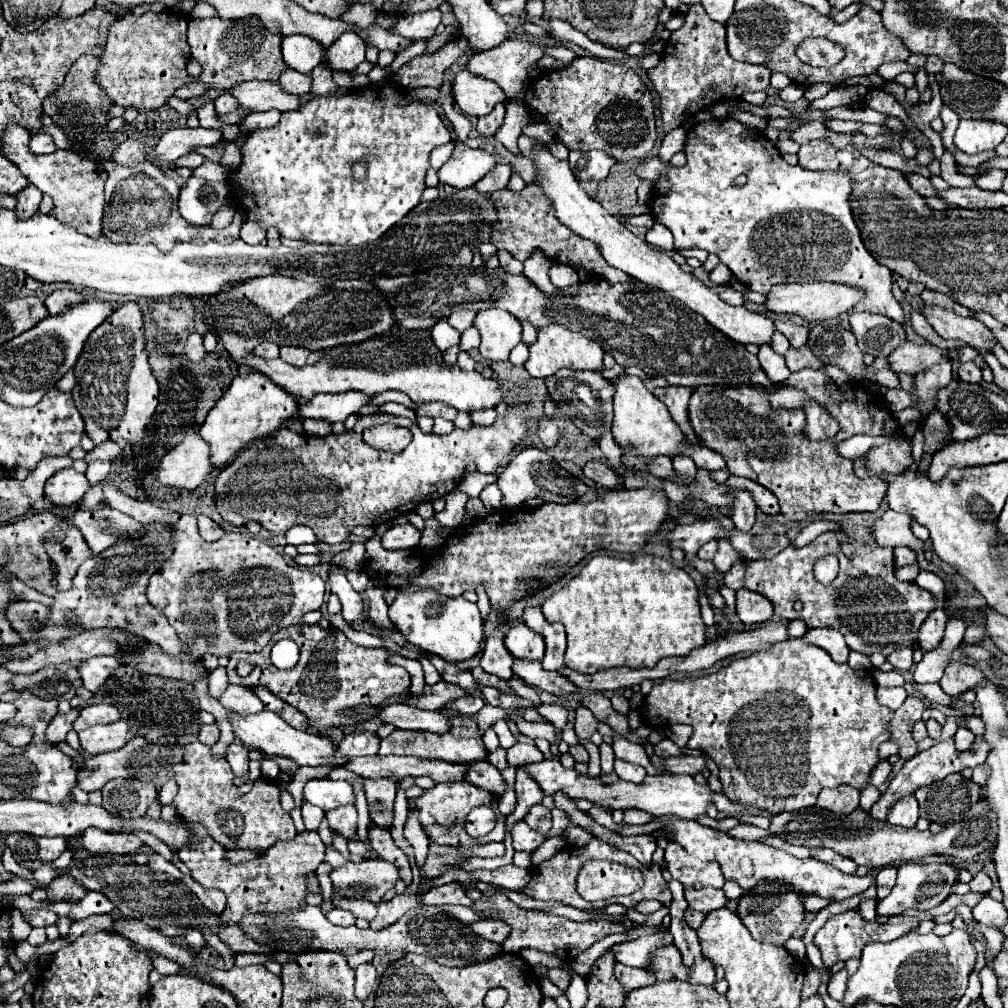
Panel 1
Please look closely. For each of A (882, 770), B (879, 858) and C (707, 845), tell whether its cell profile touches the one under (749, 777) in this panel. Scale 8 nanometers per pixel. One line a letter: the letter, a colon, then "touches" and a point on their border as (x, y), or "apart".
A: touches (873, 770)
B: touches (795, 810)
C: apart

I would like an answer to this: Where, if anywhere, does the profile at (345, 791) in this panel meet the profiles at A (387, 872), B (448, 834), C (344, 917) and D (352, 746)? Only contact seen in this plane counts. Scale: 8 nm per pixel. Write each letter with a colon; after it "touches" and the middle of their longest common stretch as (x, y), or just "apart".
A: apart
B: apart
C: apart
D: apart

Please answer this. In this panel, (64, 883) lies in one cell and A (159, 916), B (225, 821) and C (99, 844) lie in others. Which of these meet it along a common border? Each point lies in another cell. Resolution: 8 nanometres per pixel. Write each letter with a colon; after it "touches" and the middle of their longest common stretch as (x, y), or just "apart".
A: touches (77, 880)
B: apart
C: apart

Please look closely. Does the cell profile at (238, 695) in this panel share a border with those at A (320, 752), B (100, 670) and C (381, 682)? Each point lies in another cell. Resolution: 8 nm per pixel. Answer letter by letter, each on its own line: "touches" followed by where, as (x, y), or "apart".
A: touches (245, 714)
B: apart
C: touches (244, 686)

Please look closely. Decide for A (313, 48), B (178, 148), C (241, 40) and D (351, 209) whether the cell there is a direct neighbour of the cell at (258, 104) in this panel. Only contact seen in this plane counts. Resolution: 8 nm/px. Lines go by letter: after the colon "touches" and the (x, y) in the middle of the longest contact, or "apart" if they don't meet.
A: apart
B: apart
C: touches (249, 81)
D: touches (291, 110)

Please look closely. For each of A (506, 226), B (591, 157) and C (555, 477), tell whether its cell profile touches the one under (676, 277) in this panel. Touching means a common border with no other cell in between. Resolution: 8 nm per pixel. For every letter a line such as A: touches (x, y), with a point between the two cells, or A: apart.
A: touches (580, 236)
B: touches (572, 171)
C: apart

